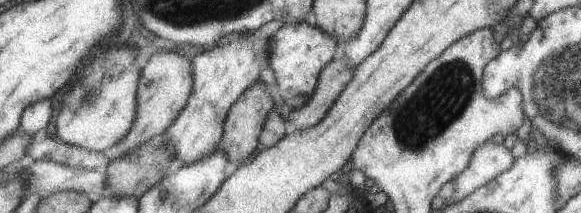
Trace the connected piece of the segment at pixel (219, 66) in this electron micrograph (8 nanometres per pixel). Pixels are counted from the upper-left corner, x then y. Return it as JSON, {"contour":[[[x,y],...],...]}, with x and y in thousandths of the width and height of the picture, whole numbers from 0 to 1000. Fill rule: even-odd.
{"contour":[[[415,164],[394,202],[355,225],[346,258],[329,272],[334,315],[334,437],[325,460],[322,502],[301,563],[301,577],[277,634],[274,690],[286,676],[303,695],[303,737],[315,775],[329,775],[375,709],[384,662],[389,559],[404,479],[432,413],[449,362],[454,305],[446,305],[442,258],[456,239],[463,291],[465,183],[434,188]]]}

